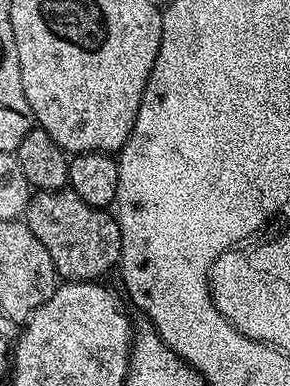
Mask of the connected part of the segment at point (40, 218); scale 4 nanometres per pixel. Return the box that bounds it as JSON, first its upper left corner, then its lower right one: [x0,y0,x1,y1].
[23,188,121,282]

